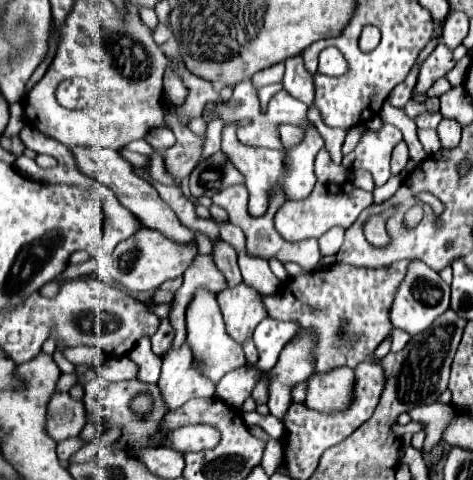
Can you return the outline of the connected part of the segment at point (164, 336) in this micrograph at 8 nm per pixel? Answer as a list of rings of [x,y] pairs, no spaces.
[[[163,320],[163,322],[159,324],[159,328],[157,328],[157,332],[151,336],[151,348],[153,348],[153,352],[161,356],[161,354],[169,348],[171,338],[173,338],[173,330],[171,330],[169,322]]]

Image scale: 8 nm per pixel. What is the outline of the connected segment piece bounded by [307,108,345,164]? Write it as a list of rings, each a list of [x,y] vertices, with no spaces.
[[[309,108],[309,114],[307,116],[315,124],[315,128],[319,130],[319,134],[323,136],[325,150],[329,152],[331,160],[335,164],[341,164],[341,146],[343,146],[343,140],[345,140],[345,130],[343,128],[329,128],[329,126],[321,124],[321,116],[317,116],[317,110],[315,108]]]

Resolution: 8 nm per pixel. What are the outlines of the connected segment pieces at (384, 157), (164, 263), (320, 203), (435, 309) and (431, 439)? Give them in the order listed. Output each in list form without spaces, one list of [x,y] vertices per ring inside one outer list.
[[[383,124],[377,132],[365,132],[361,144],[343,158],[345,164],[351,164],[353,170],[367,170],[371,172],[375,186],[383,186],[391,172],[389,172],[389,158],[391,150],[401,142],[401,132],[395,126]]]
[[[143,226],[131,238],[117,244],[117,248],[113,250],[113,256],[111,256],[113,268],[109,272],[111,272],[111,278],[115,282],[119,282],[121,286],[125,286],[127,290],[135,290],[135,292],[157,290],[165,280],[183,276],[183,272],[189,268],[189,264],[193,262],[195,256],[197,256],[197,242],[179,244],[179,242],[163,236],[161,232],[155,232],[147,226]]]
[[[351,182],[343,184],[315,184],[309,198],[301,202],[287,202],[274,216],[275,230],[285,240],[301,240],[301,238],[321,238],[333,226],[349,228],[361,210],[373,204],[373,194],[355,188]]]
[[[417,260],[409,266],[409,272],[397,290],[395,302],[391,306],[391,324],[393,328],[401,328],[411,336],[427,330],[437,316],[441,316],[449,308],[449,286],[441,280],[441,276],[429,268],[425,262]]]
[[[441,402],[427,404],[427,406],[417,406],[417,408],[409,410],[409,416],[413,420],[419,420],[419,422],[425,424],[427,438],[425,438],[423,450],[430,451],[437,444],[441,432],[445,430],[445,426],[453,418],[453,414],[455,412],[451,412],[451,408],[447,404],[441,404]]]

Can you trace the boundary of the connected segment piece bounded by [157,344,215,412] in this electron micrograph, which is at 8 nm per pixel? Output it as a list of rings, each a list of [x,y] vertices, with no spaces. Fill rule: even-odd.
[[[183,344],[181,350],[171,352],[163,358],[163,368],[157,386],[163,396],[167,412],[181,408],[187,400],[195,396],[215,394],[215,386],[209,384],[205,376],[201,376],[193,368],[193,354],[189,352],[187,344]]]

